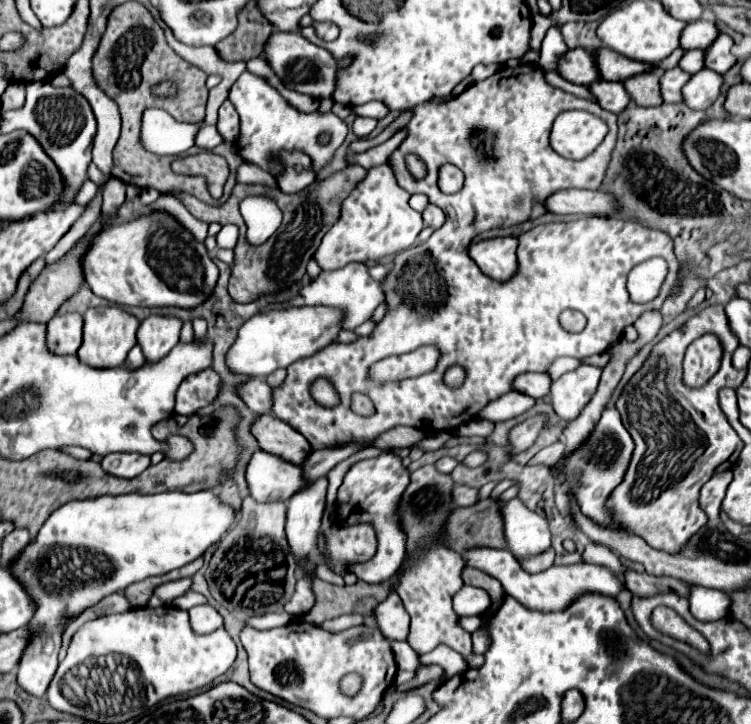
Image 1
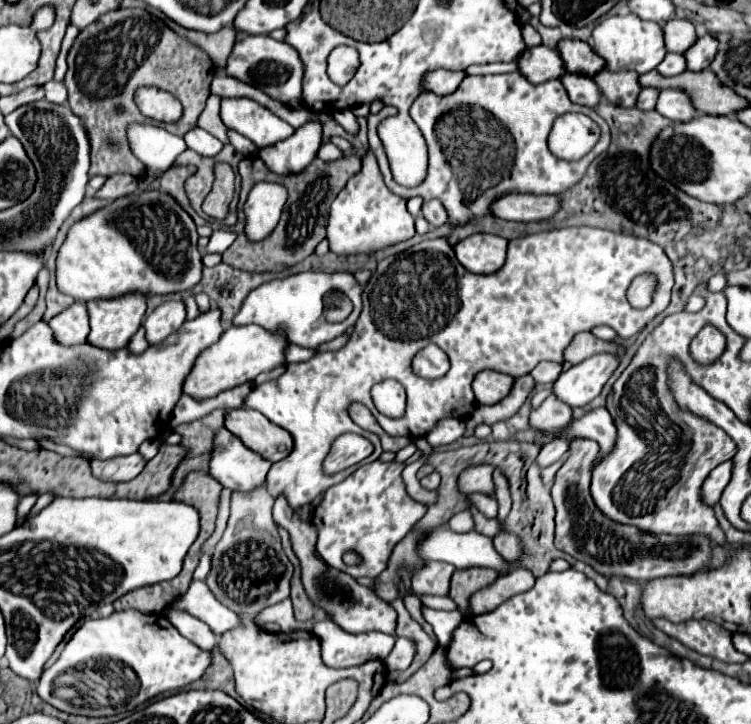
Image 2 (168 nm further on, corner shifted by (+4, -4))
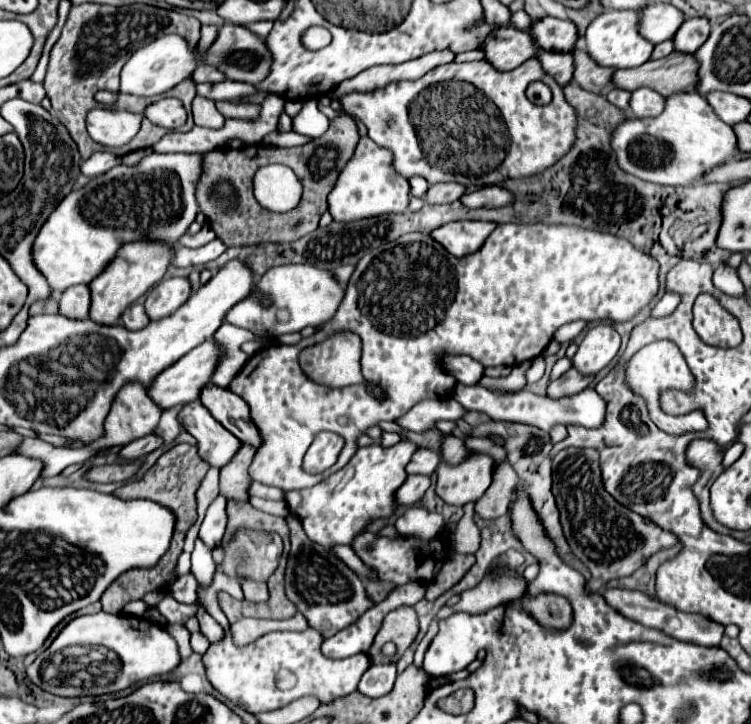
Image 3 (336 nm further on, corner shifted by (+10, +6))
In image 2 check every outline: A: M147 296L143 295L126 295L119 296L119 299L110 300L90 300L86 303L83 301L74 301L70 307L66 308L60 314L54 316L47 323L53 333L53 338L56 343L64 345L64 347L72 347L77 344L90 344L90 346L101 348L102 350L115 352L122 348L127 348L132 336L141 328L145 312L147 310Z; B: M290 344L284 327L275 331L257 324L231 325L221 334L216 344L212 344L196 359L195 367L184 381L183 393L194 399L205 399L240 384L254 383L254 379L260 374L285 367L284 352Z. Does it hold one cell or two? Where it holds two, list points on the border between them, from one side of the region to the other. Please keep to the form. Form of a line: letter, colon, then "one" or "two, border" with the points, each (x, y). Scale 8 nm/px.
A: two, border (85, 303), (89, 326), (86, 341)
B: one

